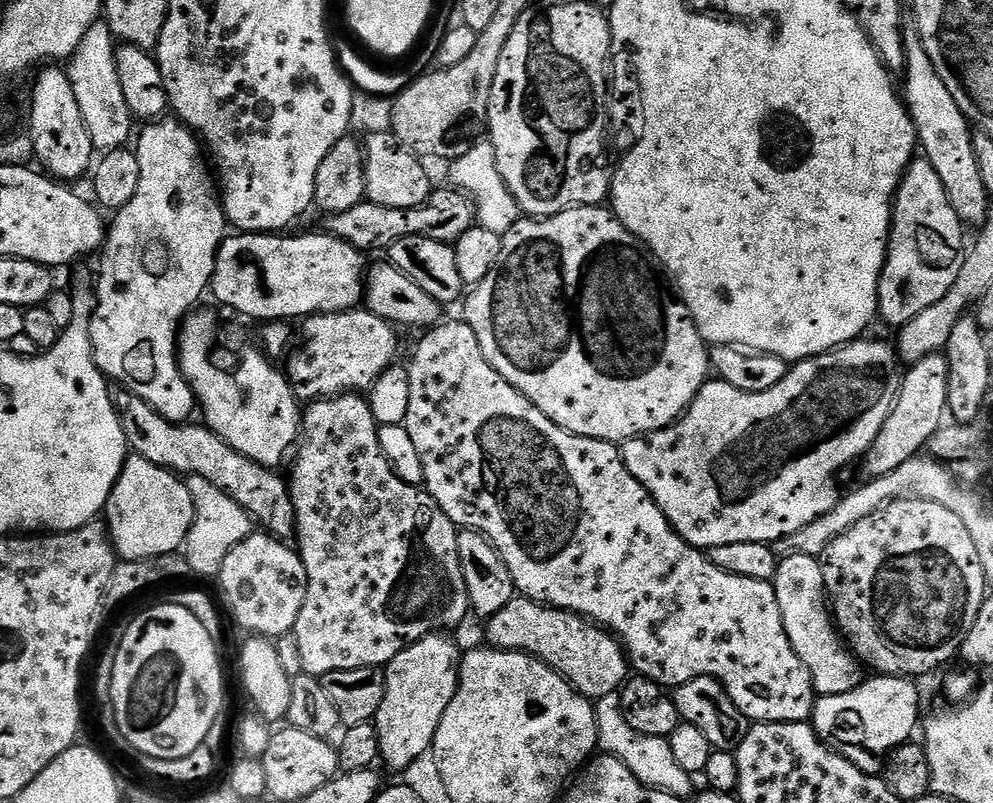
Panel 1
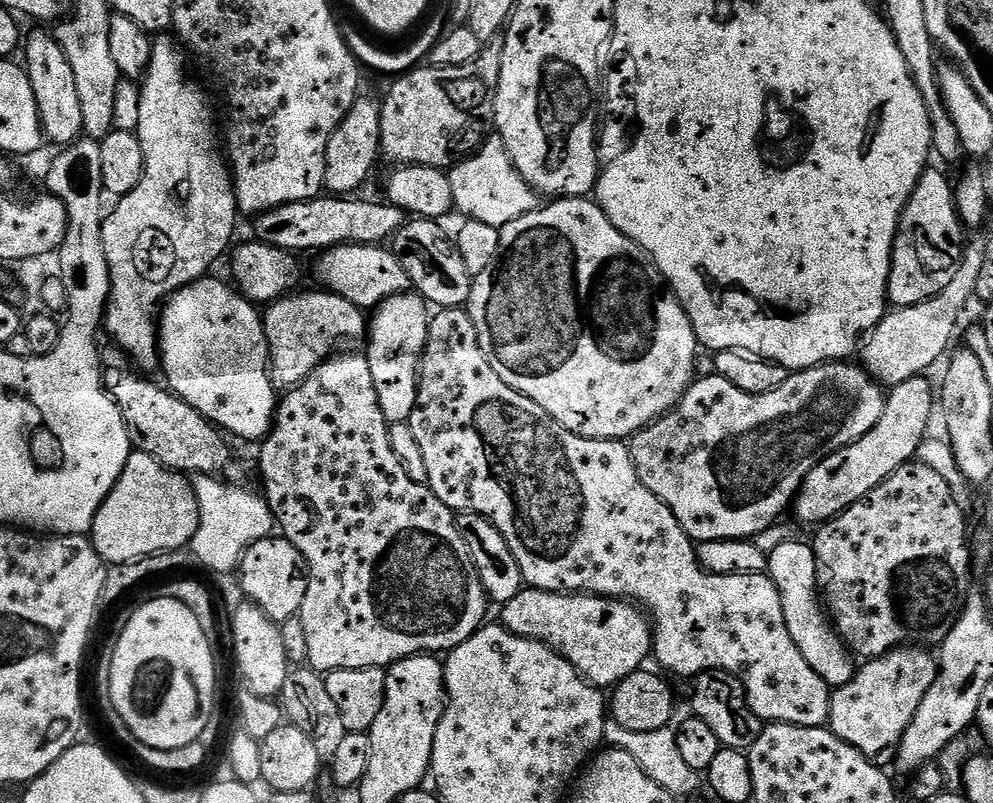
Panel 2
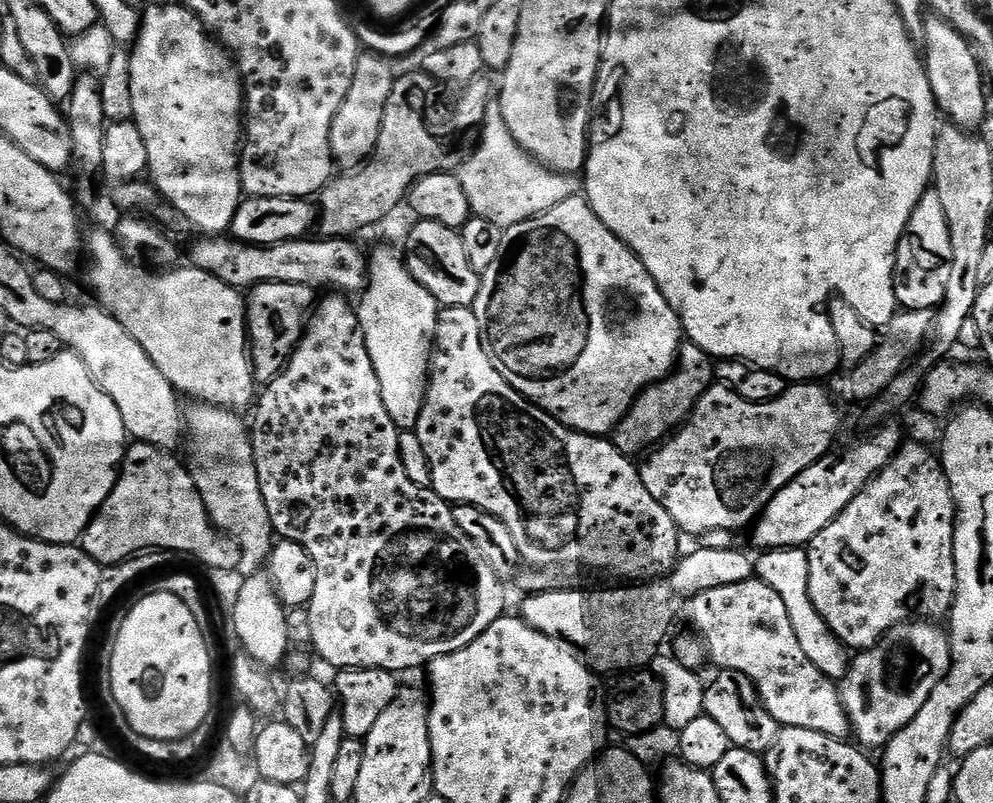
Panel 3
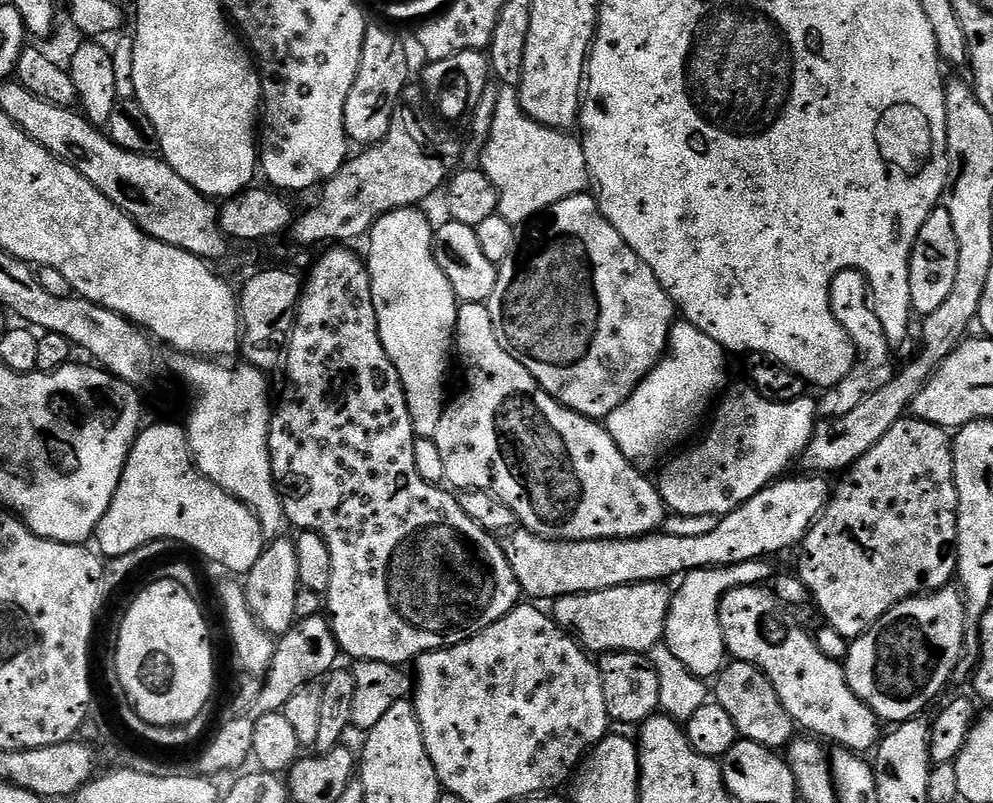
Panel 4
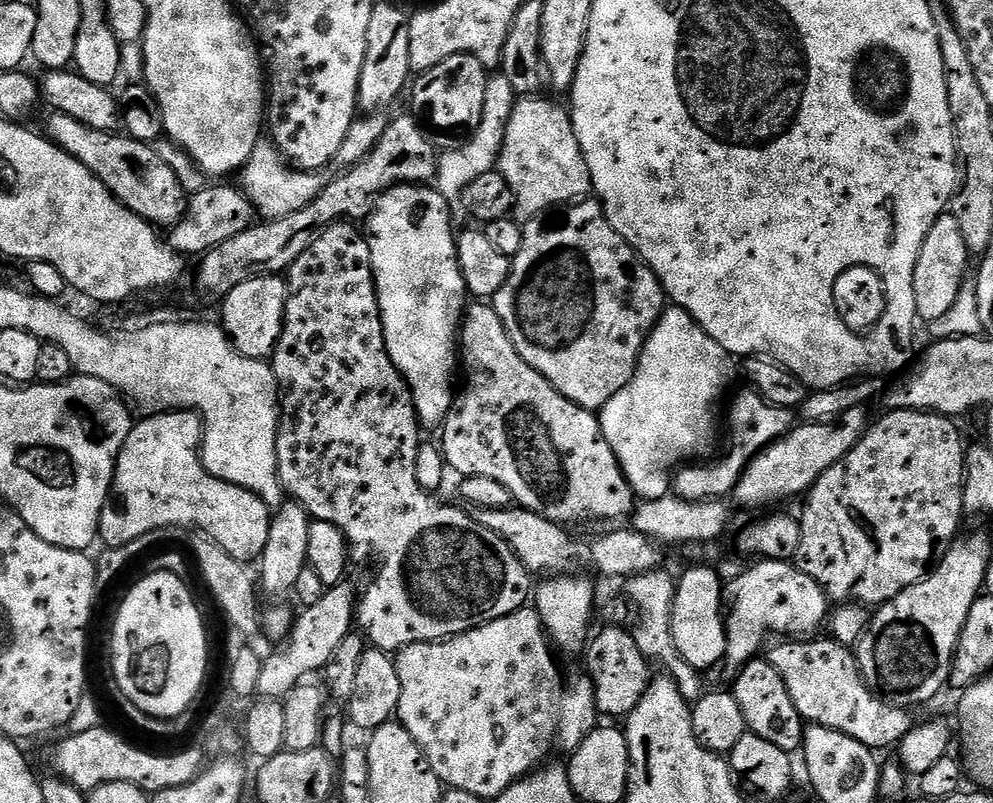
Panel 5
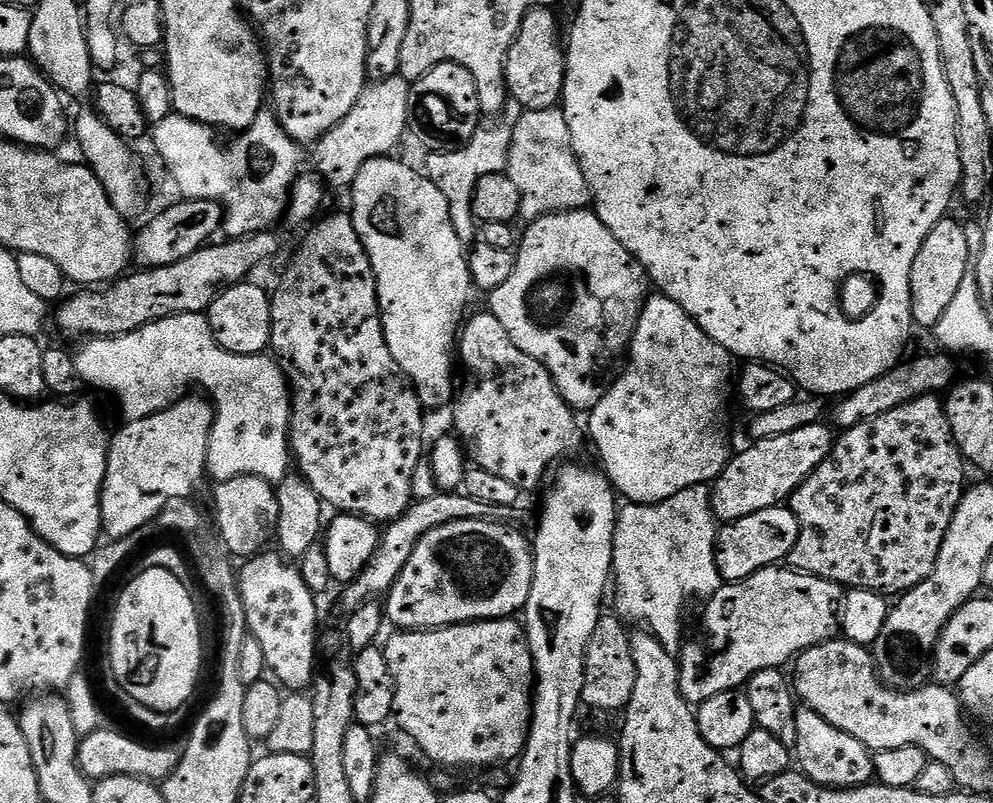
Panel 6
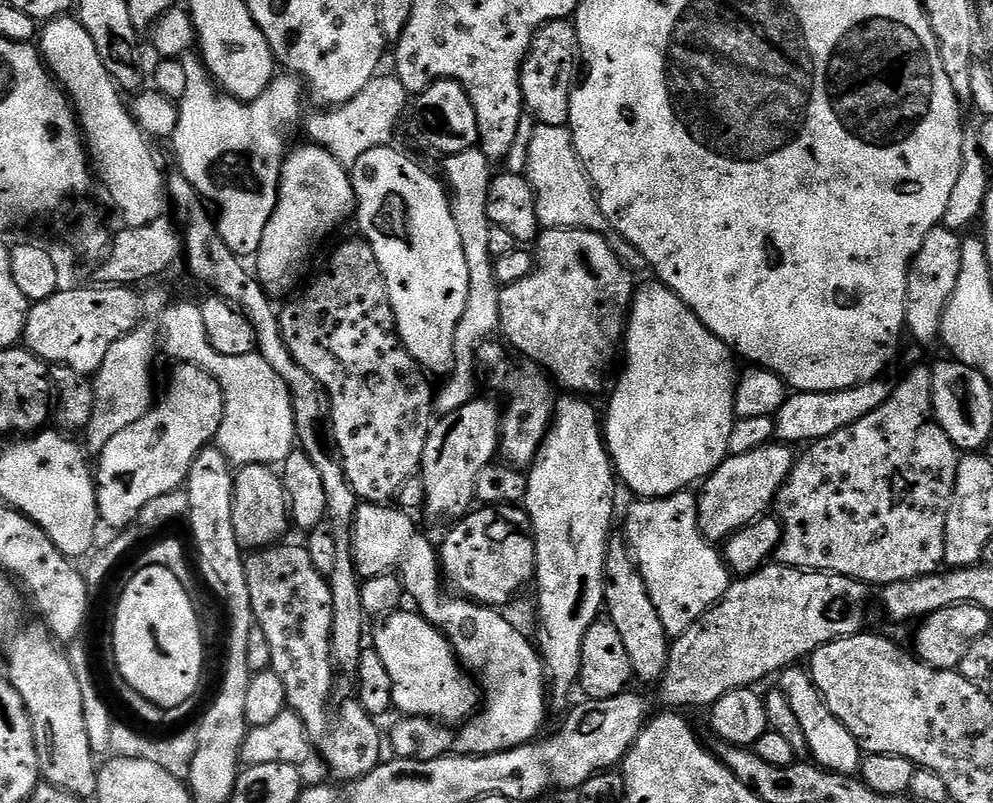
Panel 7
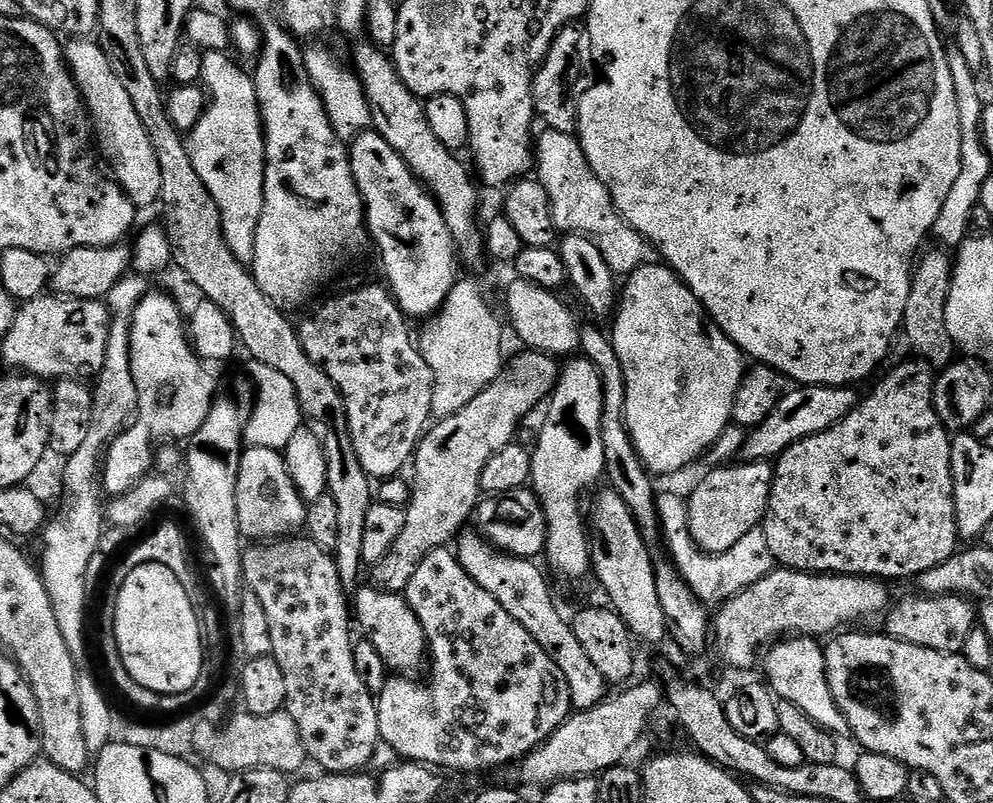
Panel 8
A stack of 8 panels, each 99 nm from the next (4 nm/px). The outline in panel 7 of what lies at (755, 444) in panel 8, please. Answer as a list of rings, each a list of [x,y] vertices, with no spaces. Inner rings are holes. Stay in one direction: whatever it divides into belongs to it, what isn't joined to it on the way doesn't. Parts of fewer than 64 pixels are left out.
[[[877,378],[837,392],[793,391],[775,414],[775,439],[789,446],[797,446],[796,444],[803,445],[805,442],[826,438],[858,422],[858,418],[866,418],[866,414],[878,410],[878,406],[882,406],[882,402],[890,398],[892,389],[891,383],[887,384],[884,378]]]

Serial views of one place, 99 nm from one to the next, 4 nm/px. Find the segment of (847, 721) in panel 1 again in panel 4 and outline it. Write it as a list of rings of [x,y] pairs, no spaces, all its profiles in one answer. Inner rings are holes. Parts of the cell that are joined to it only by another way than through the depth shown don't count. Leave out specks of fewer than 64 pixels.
[[[949,586],[939,588],[936,592],[929,592],[919,596],[912,596],[908,600],[903,600],[901,604],[896,604],[883,618],[872,627],[867,628],[857,640],[851,641],[848,645],[848,654],[843,661],[844,673],[846,674],[846,682],[850,686],[850,690],[854,690],[854,694],[858,694],[858,698],[866,705],[870,706],[870,710],[876,716],[876,719],[881,722],[887,722],[889,725],[895,726],[903,724],[905,720],[911,720],[919,717],[920,712],[944,687],[948,684],[948,679],[951,681],[956,675],[956,667],[960,664],[961,656],[965,655],[964,648],[964,624],[966,625],[966,617],[964,614],[964,598],[963,595],[955,587]]]

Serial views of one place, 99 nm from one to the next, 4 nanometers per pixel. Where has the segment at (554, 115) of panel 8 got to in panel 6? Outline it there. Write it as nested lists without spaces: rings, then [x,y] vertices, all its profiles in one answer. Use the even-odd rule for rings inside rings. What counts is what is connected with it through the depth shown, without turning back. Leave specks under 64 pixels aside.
[[[533,8],[529,12],[512,51],[508,53],[506,84],[513,101],[521,104],[521,109],[550,110],[557,107],[564,98],[564,83],[568,70],[566,40],[560,36],[560,20],[552,8]]]

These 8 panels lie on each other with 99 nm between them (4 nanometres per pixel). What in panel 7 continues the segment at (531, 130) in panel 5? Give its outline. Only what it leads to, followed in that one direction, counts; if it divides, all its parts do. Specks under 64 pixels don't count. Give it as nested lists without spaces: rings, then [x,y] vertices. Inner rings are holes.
[[[565,126],[533,127],[532,137],[528,140],[528,169],[526,175],[532,183],[536,196],[536,209],[541,229],[580,228],[601,234],[609,231],[608,219],[602,214],[600,201],[596,199],[592,181],[581,164],[571,131]]]

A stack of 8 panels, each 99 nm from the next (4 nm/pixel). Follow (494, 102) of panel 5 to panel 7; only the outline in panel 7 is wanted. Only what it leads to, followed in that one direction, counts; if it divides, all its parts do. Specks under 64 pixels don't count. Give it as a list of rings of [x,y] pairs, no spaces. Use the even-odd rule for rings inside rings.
[[[474,147],[465,152],[459,152],[453,156],[443,157],[444,176],[447,191],[450,193],[452,202],[452,213],[456,219],[456,223],[460,226],[462,234],[462,242],[466,250],[466,262],[470,266],[470,294],[466,302],[466,310],[462,314],[462,318],[458,322],[458,328],[454,334],[454,358],[456,363],[452,366],[452,371],[448,373],[444,384],[434,396],[434,408],[440,416],[450,414],[454,410],[458,410],[462,406],[466,406],[477,395],[476,392],[476,372],[478,373],[478,349],[481,344],[489,339],[488,336],[494,333],[500,326],[500,288],[496,283],[496,266],[494,258],[488,253],[490,250],[490,225],[488,215],[486,214],[486,194],[488,187],[494,175],[493,161],[489,160],[487,154],[481,148]]]

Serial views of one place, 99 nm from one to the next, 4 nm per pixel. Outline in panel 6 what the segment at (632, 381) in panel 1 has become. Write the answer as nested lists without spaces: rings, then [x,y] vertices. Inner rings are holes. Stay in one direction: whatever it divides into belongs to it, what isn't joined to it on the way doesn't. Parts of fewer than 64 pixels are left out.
[[[573,208],[570,212],[550,212],[535,217],[537,220],[522,232],[515,253],[514,274],[490,293],[490,311],[506,326],[506,334],[518,350],[530,354],[552,376],[560,397],[573,409],[587,409],[600,403],[606,384],[600,381],[604,359],[611,352],[620,352],[632,343],[638,318],[650,295],[650,277],[643,266],[610,234],[595,211]]]

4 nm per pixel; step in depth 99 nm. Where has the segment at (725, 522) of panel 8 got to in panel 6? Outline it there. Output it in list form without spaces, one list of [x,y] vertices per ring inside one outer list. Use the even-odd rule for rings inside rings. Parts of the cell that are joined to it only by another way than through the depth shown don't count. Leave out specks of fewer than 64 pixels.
[[[811,424],[778,438],[757,440],[749,443],[745,452],[737,451],[710,488],[712,512],[717,521],[738,520],[767,507],[783,505],[800,483],[830,454],[834,432],[826,424]]]

